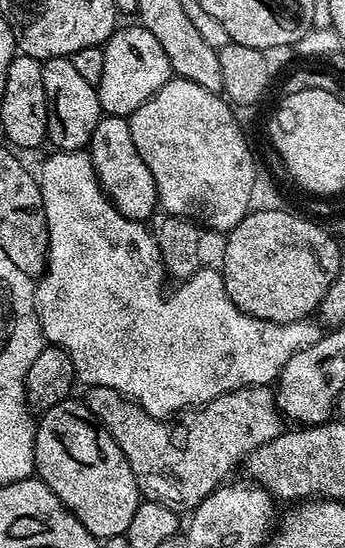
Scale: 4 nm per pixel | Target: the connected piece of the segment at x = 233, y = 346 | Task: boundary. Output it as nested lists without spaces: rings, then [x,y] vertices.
[[[54,150],[52,154],[53,156],[42,165],[41,171],[39,170],[43,209],[49,234],[49,260],[45,266],[44,275],[40,276],[35,283],[35,310],[44,342],[61,347],[69,354],[73,362],[73,374],[80,382],[82,379],[89,387],[115,389],[126,399],[132,399],[133,402],[138,403],[154,419],[164,420],[166,417],[173,417],[178,413],[201,407],[204,403],[210,403],[213,399],[226,395],[228,391],[238,391],[241,387],[264,387],[272,384],[295,353],[315,345],[315,341],[321,339],[322,328],[309,319],[300,319],[294,323],[272,323],[262,319],[252,319],[250,315],[243,313],[233,304],[231,297],[227,297],[220,270],[217,269],[196,271],[190,279],[174,286],[177,287],[174,291],[165,292],[167,276],[154,232],[150,228],[148,231],[145,228],[148,226],[144,222],[128,219],[118,213],[108,195],[101,190],[101,184],[97,182],[97,174],[93,171],[93,162],[84,150]]]

